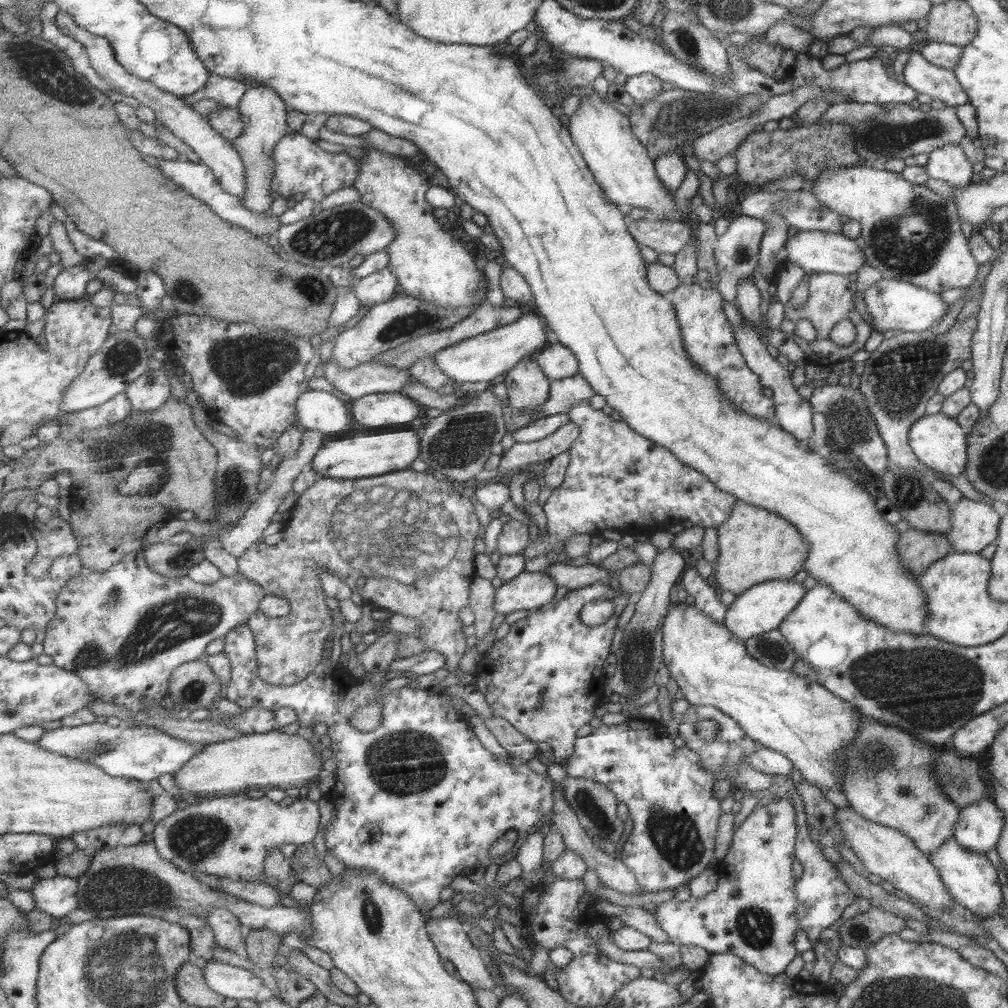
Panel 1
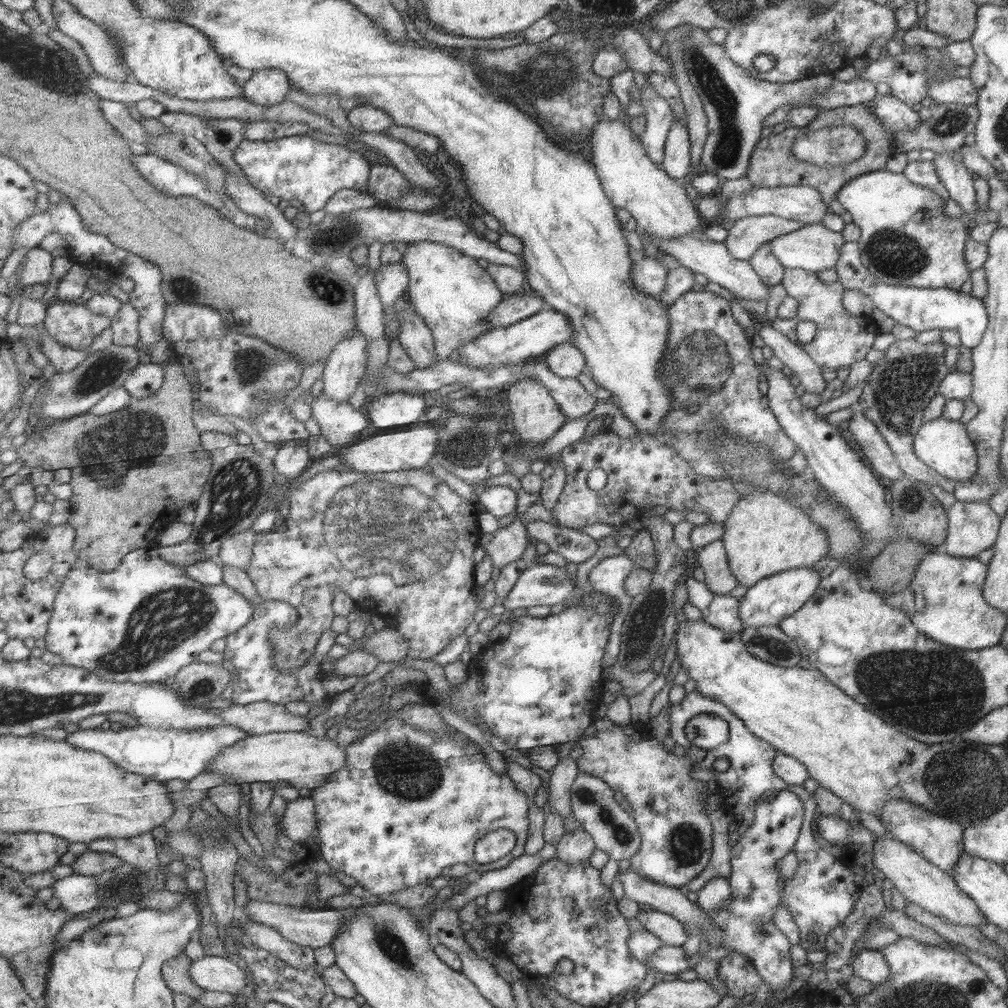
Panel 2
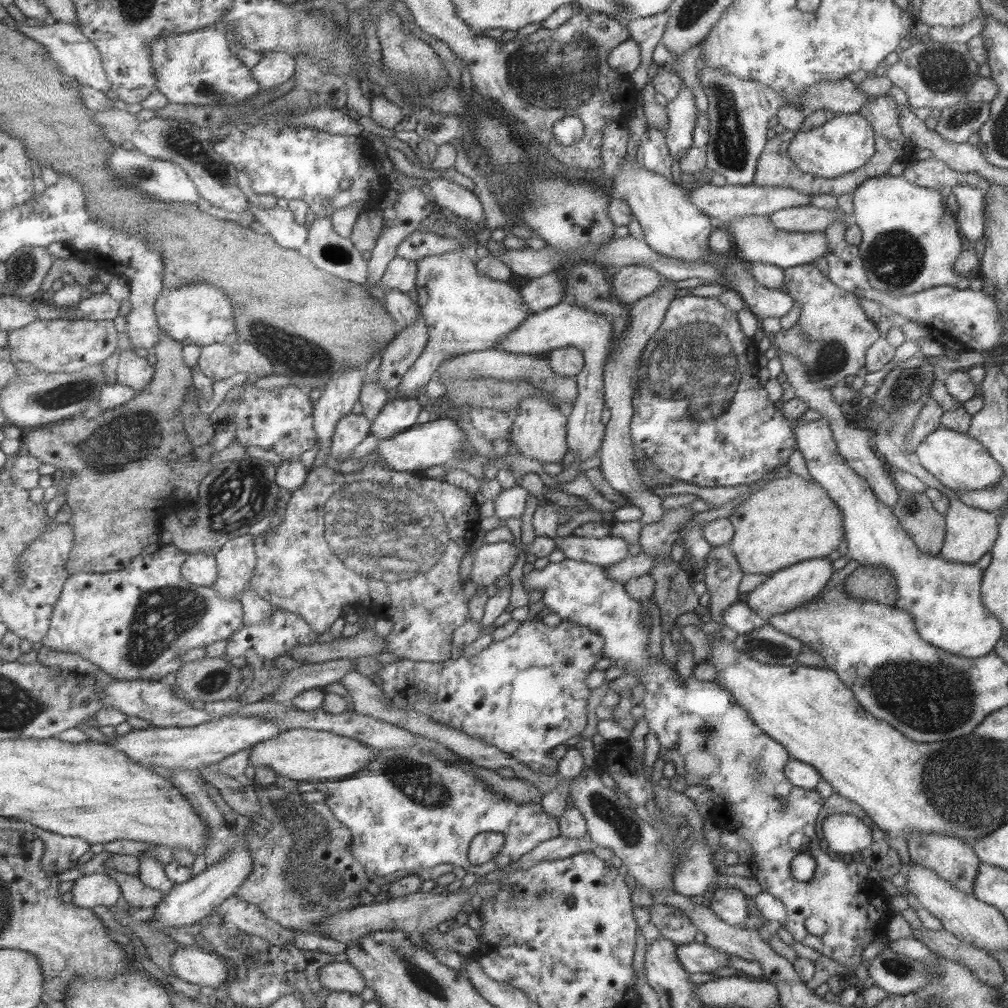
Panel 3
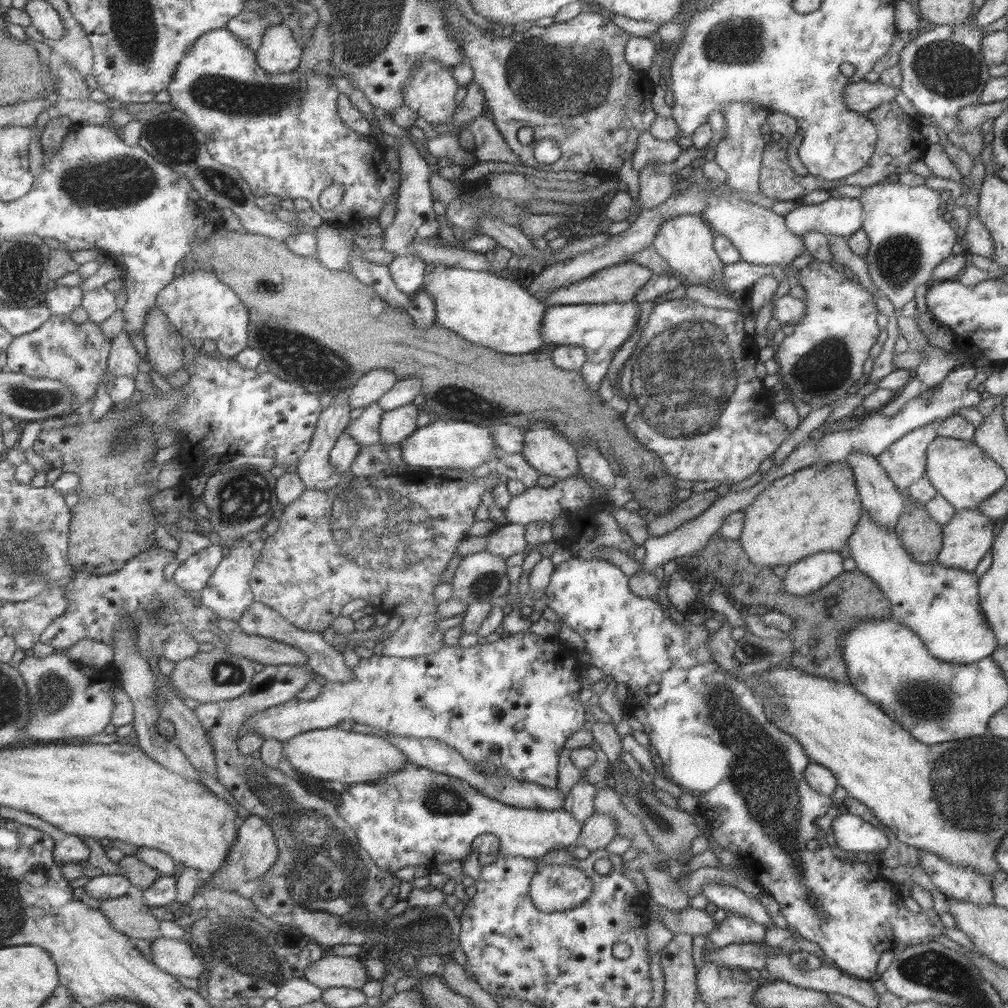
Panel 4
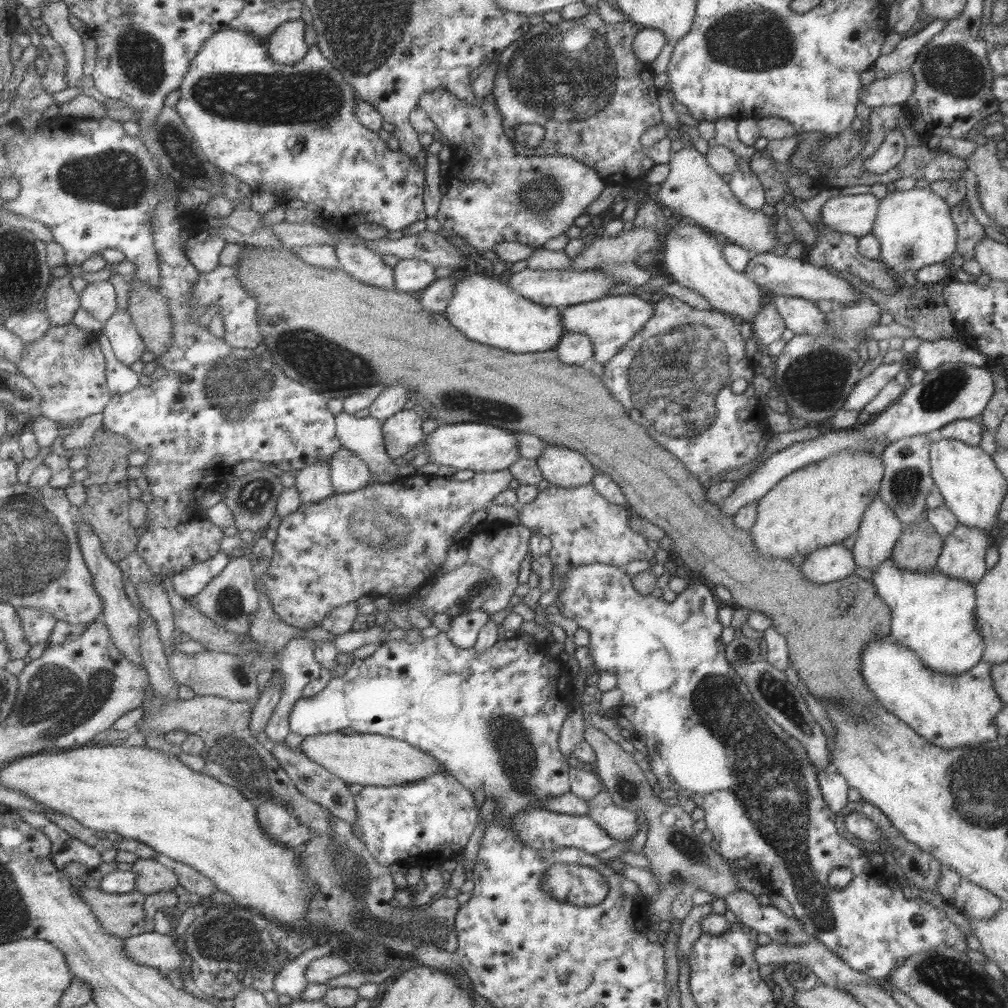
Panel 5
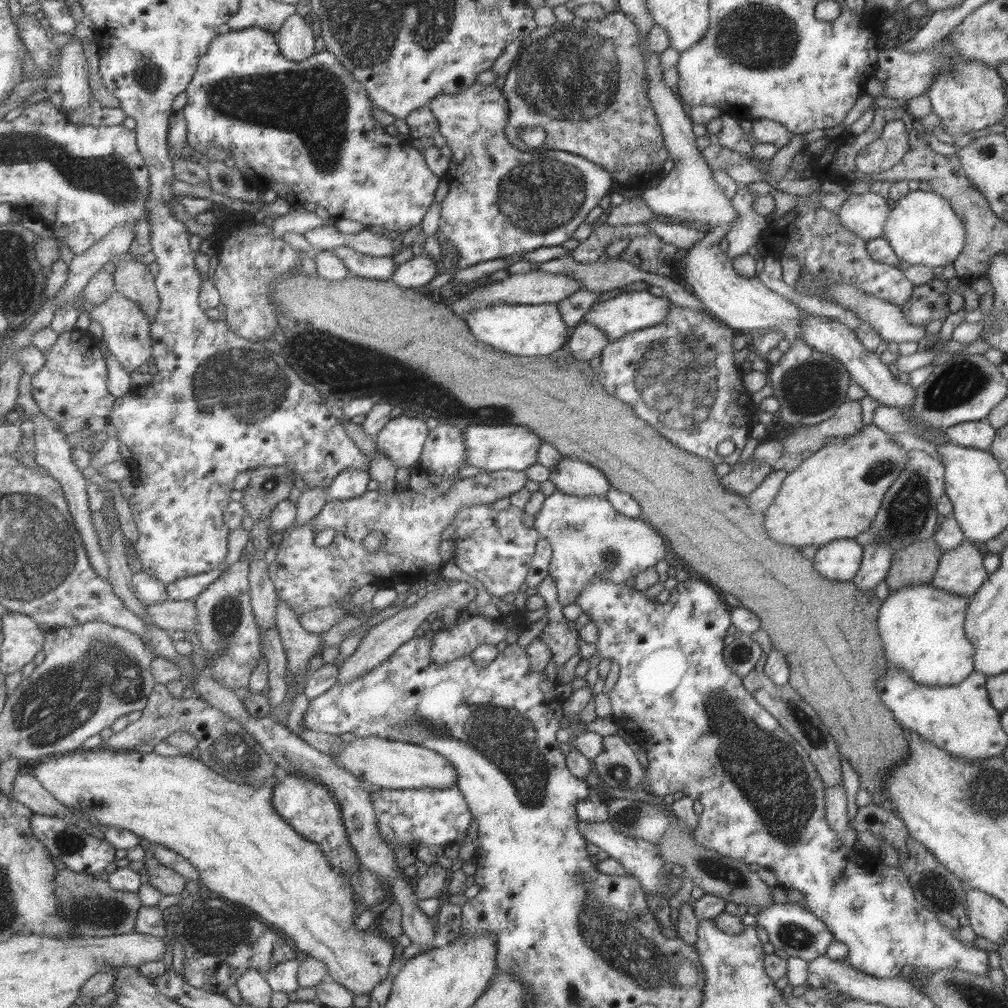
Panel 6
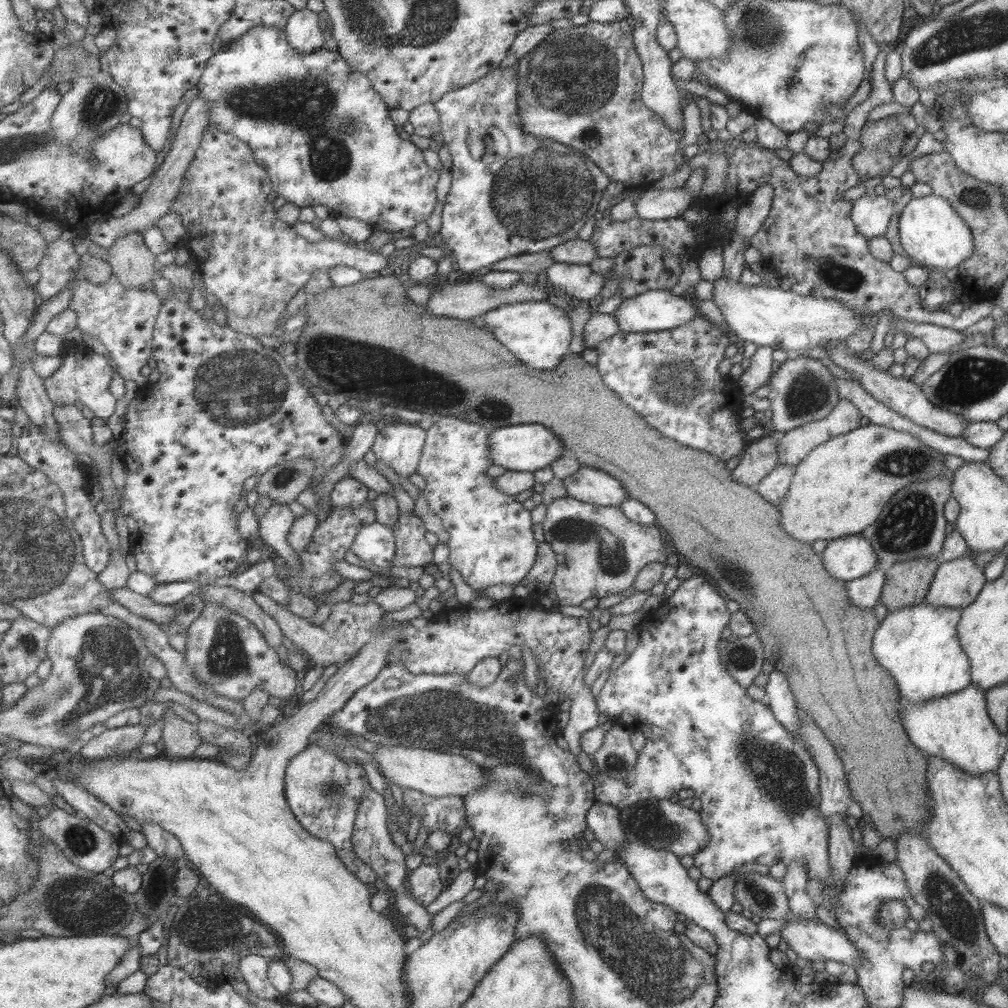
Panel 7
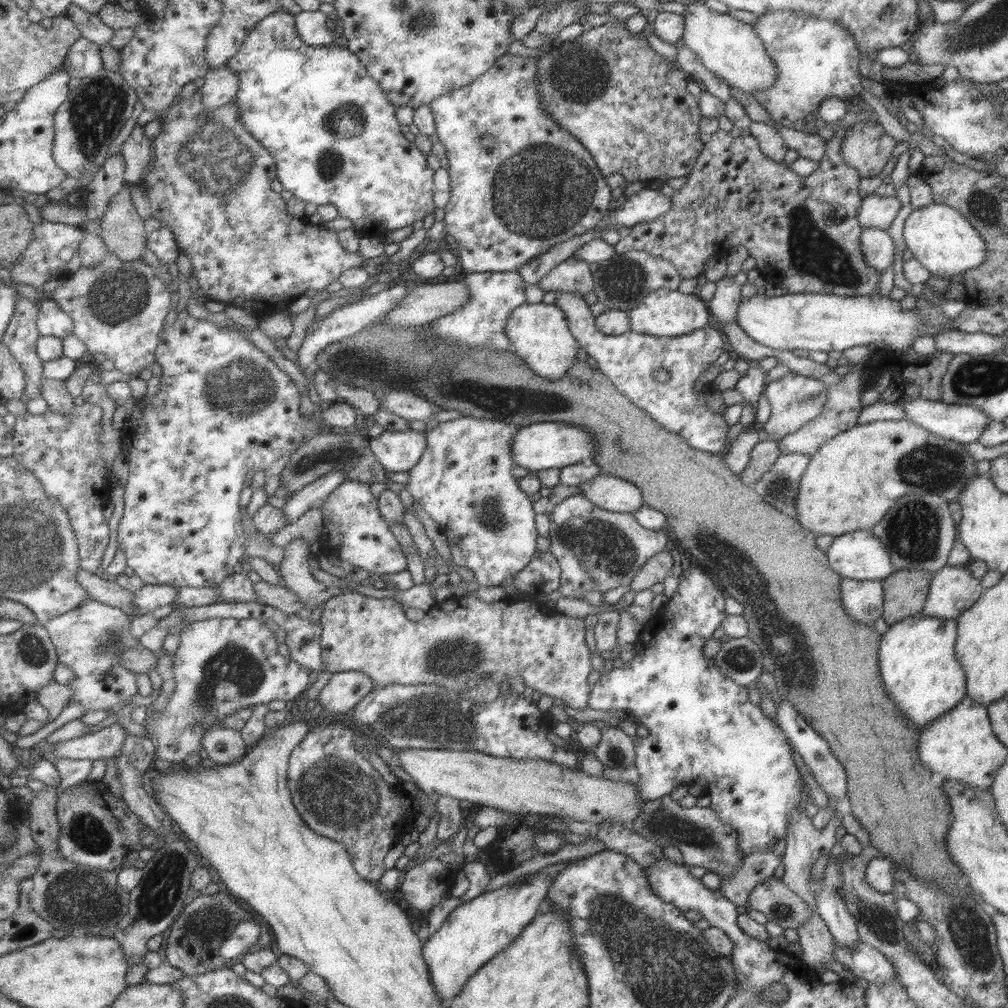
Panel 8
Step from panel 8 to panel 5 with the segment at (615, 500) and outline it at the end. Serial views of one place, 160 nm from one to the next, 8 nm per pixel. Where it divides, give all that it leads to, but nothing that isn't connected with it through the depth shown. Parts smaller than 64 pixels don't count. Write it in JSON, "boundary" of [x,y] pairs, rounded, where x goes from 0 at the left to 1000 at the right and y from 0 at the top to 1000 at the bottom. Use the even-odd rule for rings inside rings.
{"boundary":[[[543,440],[530,454],[539,476],[557,484],[572,484],[586,480],[590,464],[574,448],[560,442]]]}

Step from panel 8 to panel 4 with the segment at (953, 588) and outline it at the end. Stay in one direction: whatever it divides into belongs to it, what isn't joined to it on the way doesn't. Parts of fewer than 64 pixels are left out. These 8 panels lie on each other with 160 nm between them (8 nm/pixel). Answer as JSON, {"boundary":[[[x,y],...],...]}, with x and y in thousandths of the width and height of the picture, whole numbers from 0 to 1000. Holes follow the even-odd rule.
{"boundary":[[[949,506],[935,522],[935,543],[932,545],[928,558],[936,562],[952,563],[966,567],[969,558],[981,548],[984,542],[986,515],[968,506]]]}

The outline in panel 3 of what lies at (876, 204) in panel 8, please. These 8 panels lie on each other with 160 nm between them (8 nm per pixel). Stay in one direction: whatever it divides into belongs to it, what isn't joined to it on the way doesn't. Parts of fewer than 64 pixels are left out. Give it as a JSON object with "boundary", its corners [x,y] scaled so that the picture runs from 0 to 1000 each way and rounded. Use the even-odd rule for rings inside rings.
{"boundary":[[[805,202],[779,206],[762,213],[762,219],[769,225],[783,230],[816,229],[826,219],[840,222],[845,219],[844,214],[829,206],[811,206]]]}

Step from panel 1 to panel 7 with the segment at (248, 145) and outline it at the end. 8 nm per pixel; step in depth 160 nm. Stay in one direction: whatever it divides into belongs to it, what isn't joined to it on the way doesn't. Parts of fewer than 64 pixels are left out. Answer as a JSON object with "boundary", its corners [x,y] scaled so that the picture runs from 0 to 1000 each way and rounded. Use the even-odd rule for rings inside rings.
{"boundary":[[[307,8],[295,9],[284,30],[286,41],[297,53],[310,54],[322,46],[323,36],[320,35],[318,16]]]}

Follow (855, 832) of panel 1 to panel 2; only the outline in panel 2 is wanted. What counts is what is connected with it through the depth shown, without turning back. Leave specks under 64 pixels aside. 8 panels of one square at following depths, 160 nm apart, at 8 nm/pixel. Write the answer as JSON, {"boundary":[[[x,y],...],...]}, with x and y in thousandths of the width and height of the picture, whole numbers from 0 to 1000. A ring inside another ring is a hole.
{"boundary":[[[878,824],[874,829],[868,828],[864,855],[879,873],[886,876],[899,894],[911,897],[916,903],[945,917],[969,920],[973,916],[979,916],[967,895],[951,883],[941,866],[920,855],[920,852],[897,835],[888,833],[884,826]]]}

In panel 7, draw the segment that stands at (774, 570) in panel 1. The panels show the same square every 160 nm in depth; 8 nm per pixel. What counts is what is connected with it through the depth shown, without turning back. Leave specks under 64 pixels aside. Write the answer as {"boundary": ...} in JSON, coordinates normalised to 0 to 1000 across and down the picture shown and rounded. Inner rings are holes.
{"boundary":[[[864,420],[847,425],[840,431],[824,434],[816,440],[808,442],[788,463],[783,486],[777,498],[770,503],[775,511],[773,523],[783,533],[803,540],[810,536],[820,538],[831,533],[853,531],[871,513],[890,486],[910,476],[922,476],[928,472],[942,474],[944,470],[937,462],[935,451],[899,429]]]}

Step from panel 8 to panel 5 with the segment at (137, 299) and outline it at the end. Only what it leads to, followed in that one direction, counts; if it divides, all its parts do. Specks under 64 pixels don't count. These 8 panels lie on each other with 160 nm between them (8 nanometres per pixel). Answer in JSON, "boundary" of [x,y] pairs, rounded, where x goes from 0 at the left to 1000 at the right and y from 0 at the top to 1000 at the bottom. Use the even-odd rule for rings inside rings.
{"boundary":[[[119,307],[104,320],[103,330],[109,335],[116,355],[126,363],[140,357],[146,349],[145,339],[136,327],[129,309]]]}

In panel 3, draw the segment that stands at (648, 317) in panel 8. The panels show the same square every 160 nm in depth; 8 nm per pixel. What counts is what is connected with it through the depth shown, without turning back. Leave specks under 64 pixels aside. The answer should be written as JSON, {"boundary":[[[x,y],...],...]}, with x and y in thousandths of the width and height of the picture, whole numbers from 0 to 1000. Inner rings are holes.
{"boundary":[[[557,298],[547,306],[523,313],[523,315],[520,315],[507,329],[495,335],[490,343],[499,349],[538,354],[555,344],[571,344],[577,349],[578,365],[568,374],[571,377],[573,390],[567,399],[562,419],[564,454],[572,450],[575,459],[588,452],[591,446],[595,446],[596,435],[599,434],[599,422],[594,417],[599,403],[597,369],[600,361],[599,353],[605,340],[605,327],[606,322],[601,313],[574,306],[563,298]]]}

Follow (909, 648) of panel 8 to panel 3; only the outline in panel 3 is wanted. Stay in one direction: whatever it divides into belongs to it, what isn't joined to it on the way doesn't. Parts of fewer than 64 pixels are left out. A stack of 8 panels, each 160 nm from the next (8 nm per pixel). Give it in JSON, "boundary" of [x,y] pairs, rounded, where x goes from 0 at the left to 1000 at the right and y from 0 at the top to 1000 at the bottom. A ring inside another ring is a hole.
{"boundary":[[[813,414],[811,417],[798,418],[793,415],[786,416],[786,430],[790,444],[799,457],[799,463],[803,467],[805,476],[809,477],[820,493],[828,499],[834,507],[837,535],[840,540],[840,552],[852,558],[852,561],[868,561],[880,564],[888,576],[890,594],[888,603],[898,605],[904,610],[910,629],[920,639],[929,641],[940,648],[954,652],[971,653],[986,645],[987,639],[996,628],[990,613],[979,607],[977,601],[972,597],[972,579],[974,576],[974,565],[965,560],[945,558],[932,551],[918,550],[914,548],[904,534],[896,527],[891,514],[883,504],[874,500],[867,492],[862,480],[850,472],[844,463],[838,460],[838,455],[831,449],[829,438],[825,434],[825,427],[821,419]]]}

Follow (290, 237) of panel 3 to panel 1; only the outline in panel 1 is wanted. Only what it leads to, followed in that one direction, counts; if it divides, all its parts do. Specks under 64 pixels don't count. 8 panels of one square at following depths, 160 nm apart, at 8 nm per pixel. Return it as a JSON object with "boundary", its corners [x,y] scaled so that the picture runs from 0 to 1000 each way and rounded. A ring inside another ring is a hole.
{"boundary":[[[61,11],[57,16],[57,26],[66,36],[77,40],[84,46],[92,67],[98,72],[113,89],[124,95],[134,97],[139,104],[149,105],[155,111],[155,120],[167,128],[197,155],[199,161],[207,164],[217,176],[221,187],[229,192],[242,196],[244,189],[244,165],[237,151],[229,141],[225,140],[217,131],[211,128],[206,119],[198,111],[188,106],[183,98],[175,93],[159,88],[153,81],[145,80],[128,72],[116,59],[108,39],[88,33],[76,25],[74,18],[66,12]]]}

